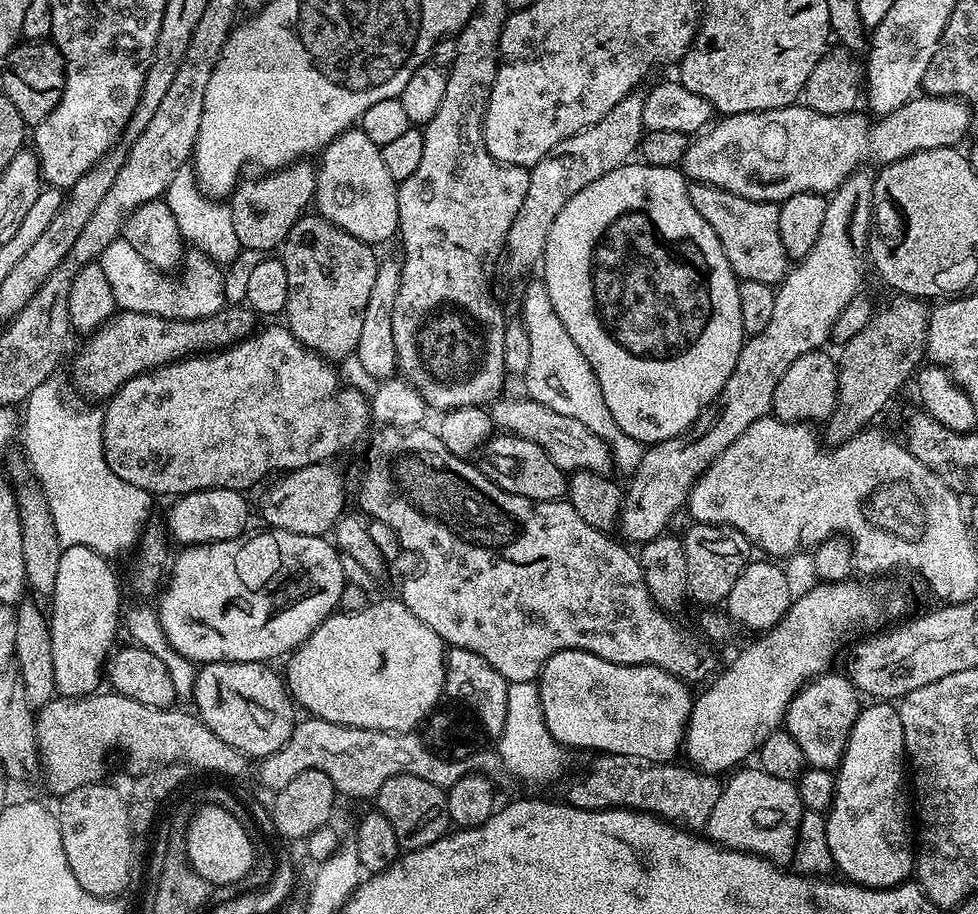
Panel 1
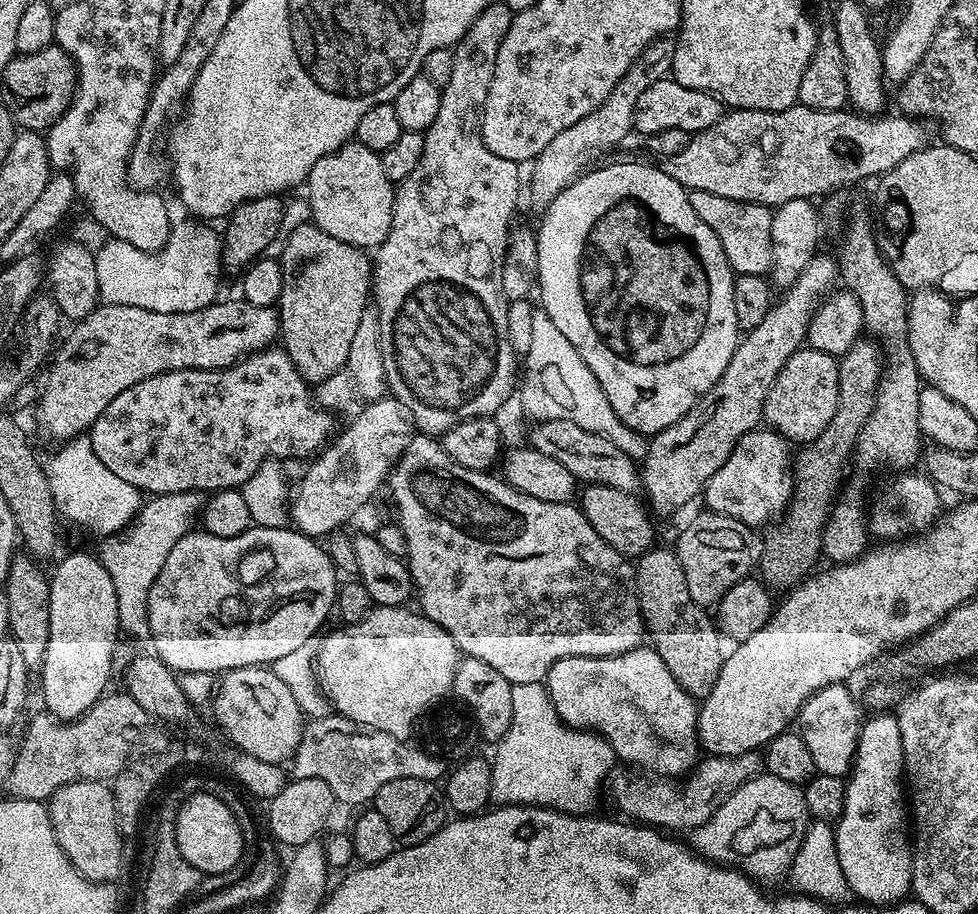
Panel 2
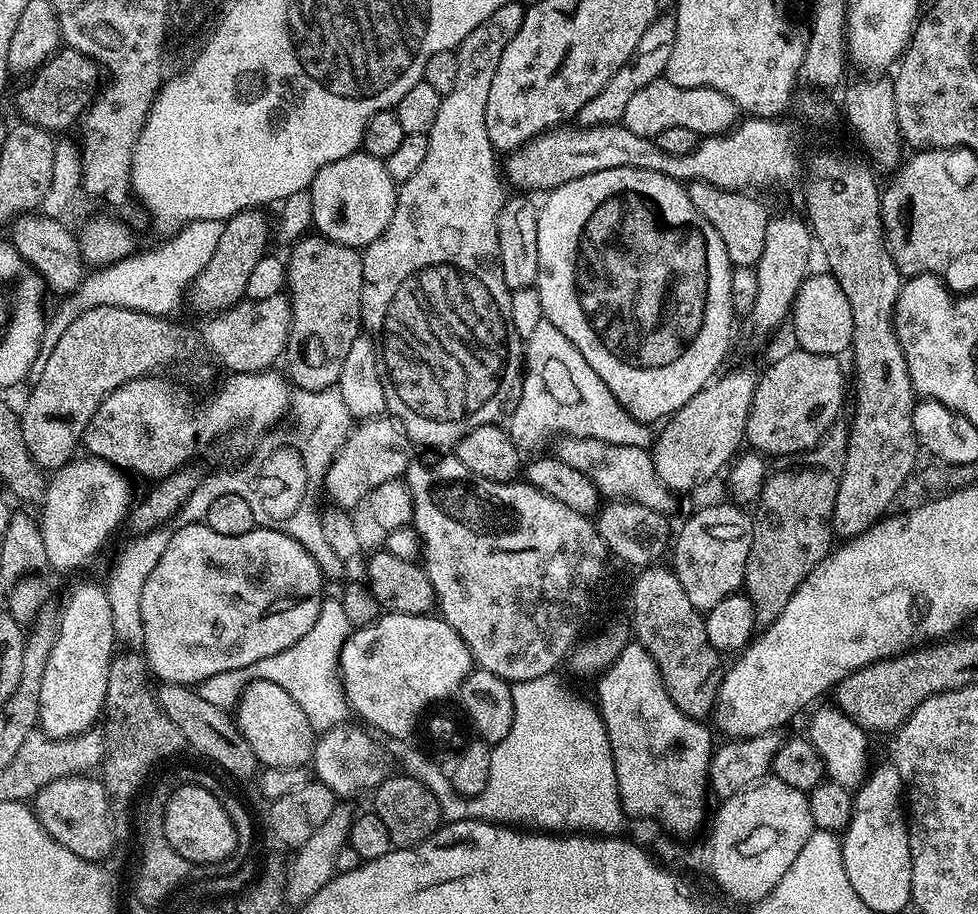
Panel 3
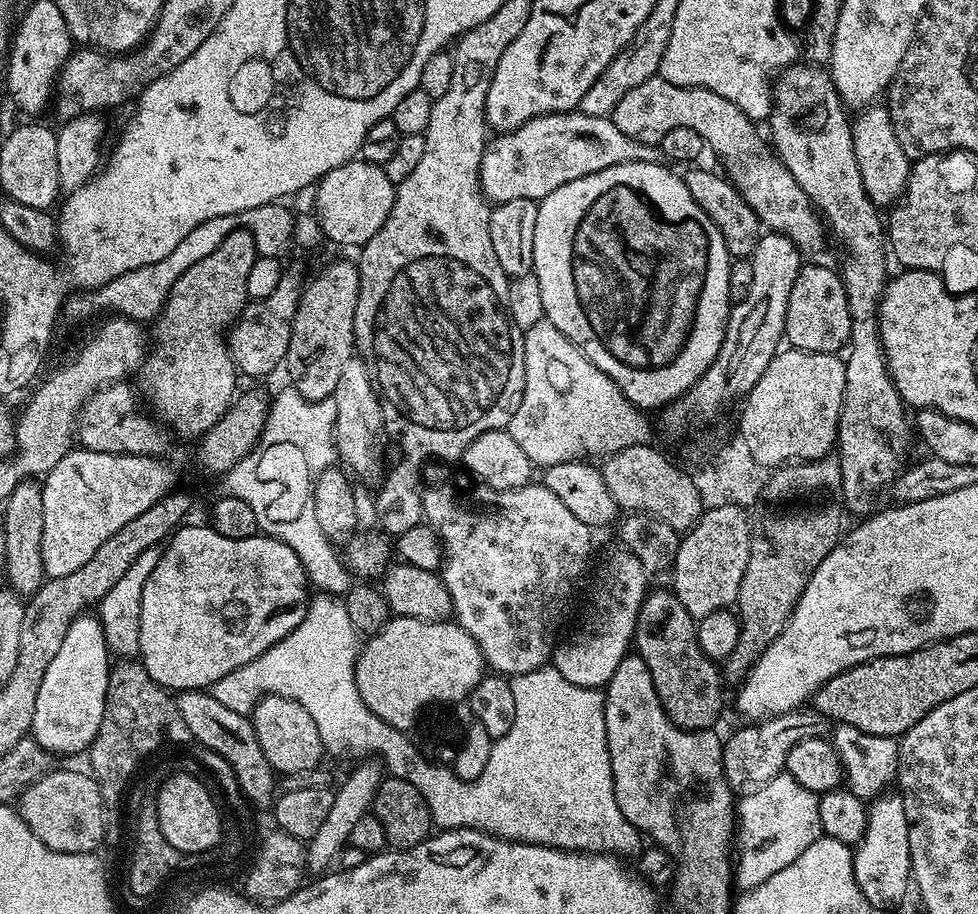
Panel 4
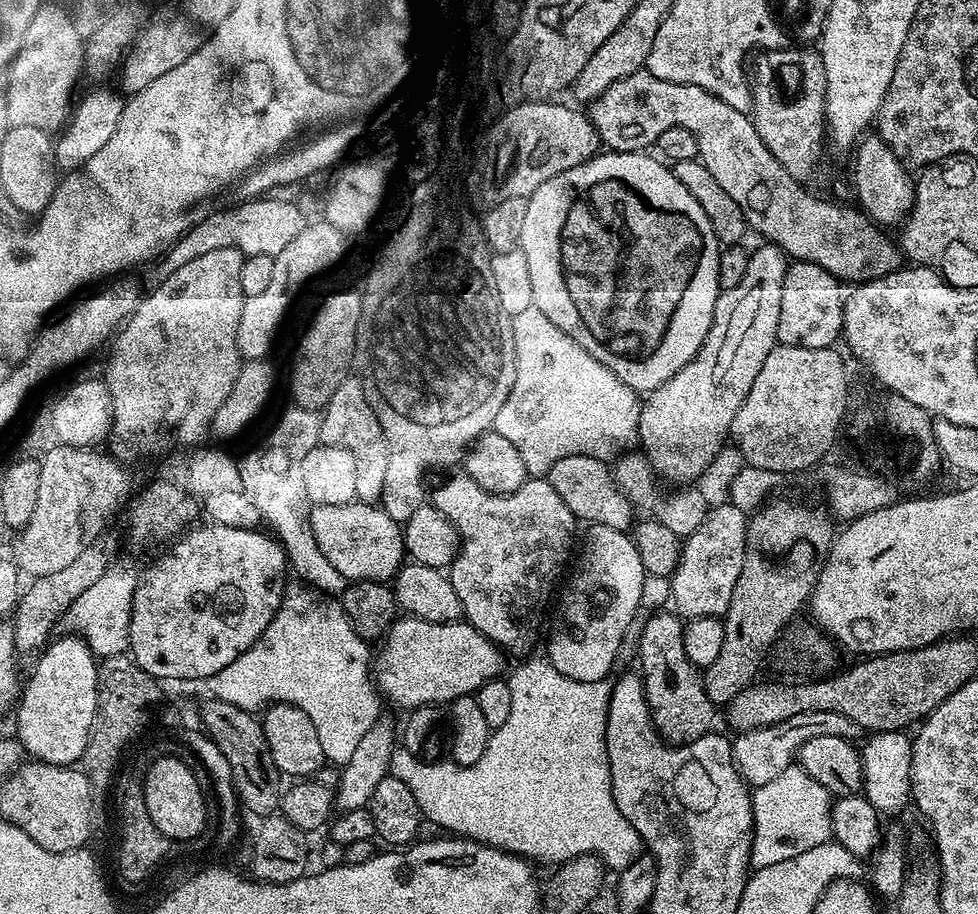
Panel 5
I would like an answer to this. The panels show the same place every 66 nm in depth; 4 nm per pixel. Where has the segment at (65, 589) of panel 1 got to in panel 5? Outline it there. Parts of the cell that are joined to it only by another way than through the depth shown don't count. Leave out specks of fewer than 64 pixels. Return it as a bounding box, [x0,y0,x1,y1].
[15,637,100,766]

